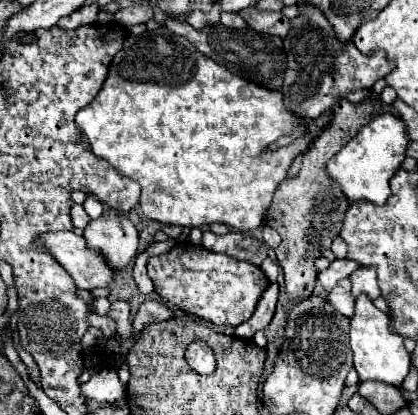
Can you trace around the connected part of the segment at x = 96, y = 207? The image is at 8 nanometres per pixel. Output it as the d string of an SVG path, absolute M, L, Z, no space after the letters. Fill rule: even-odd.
M88 195L83 203L86 213L91 219L97 219L103 213L103 204L92 195Z

